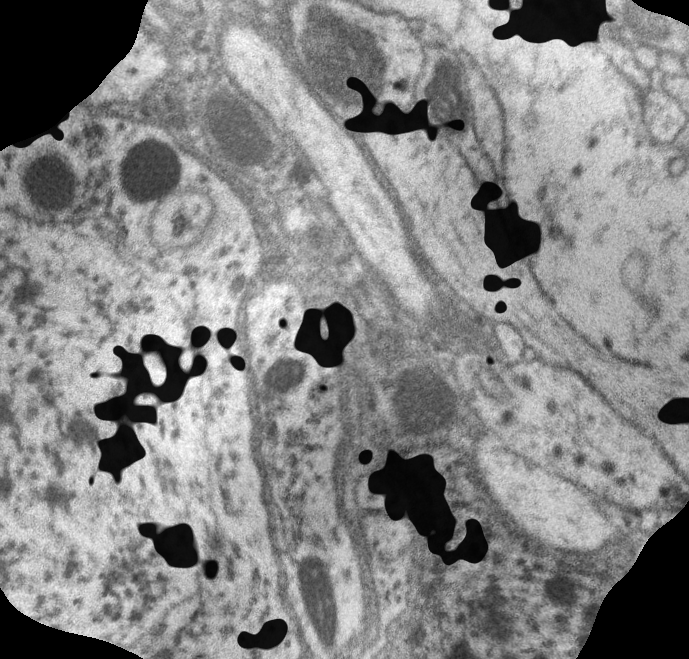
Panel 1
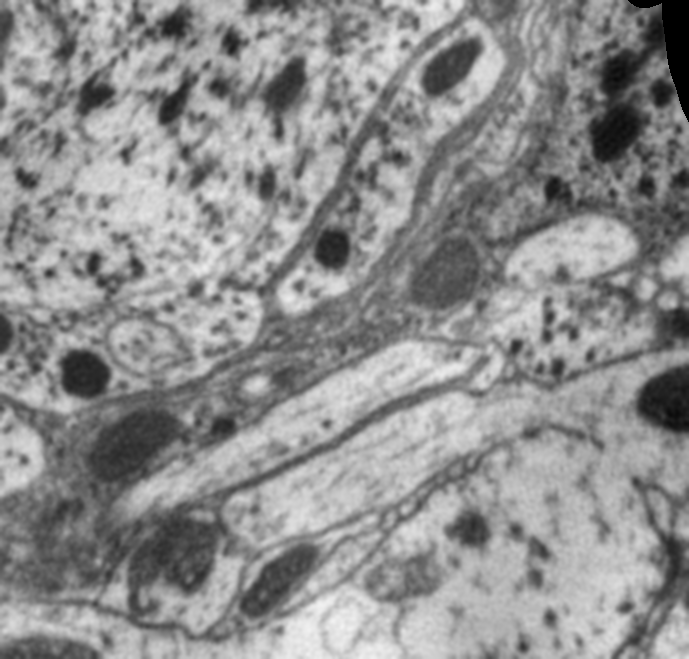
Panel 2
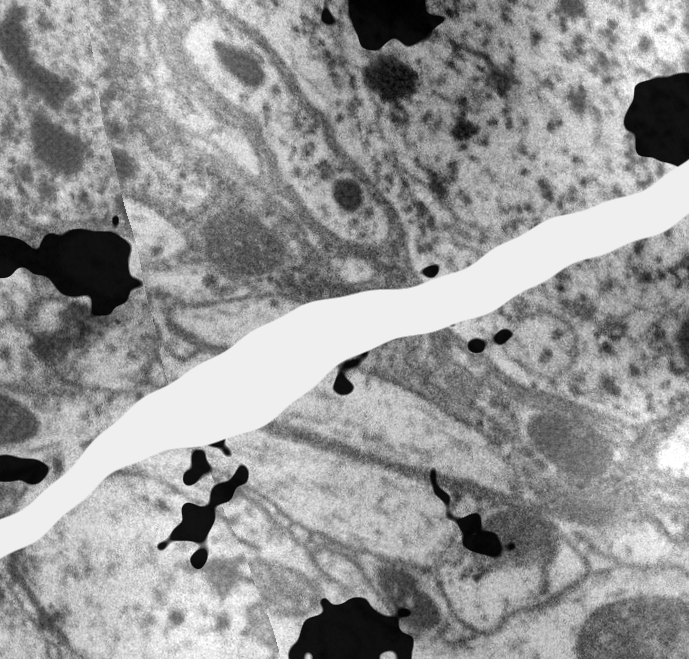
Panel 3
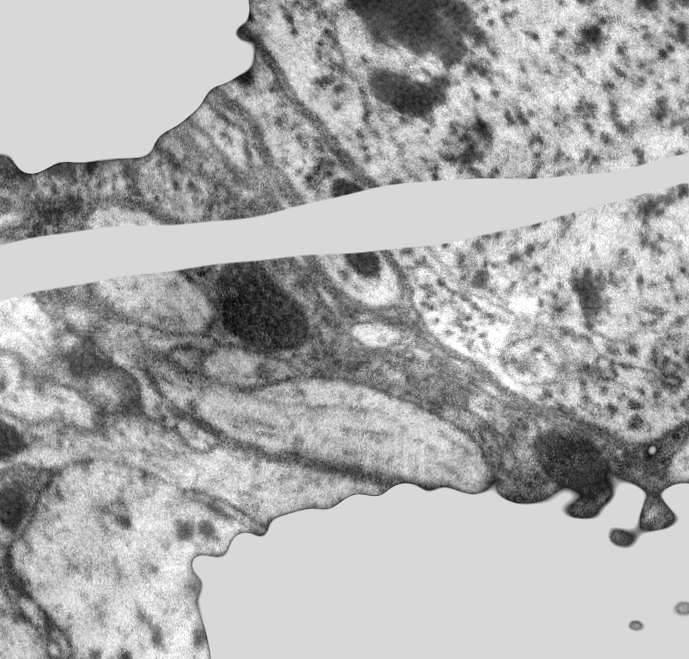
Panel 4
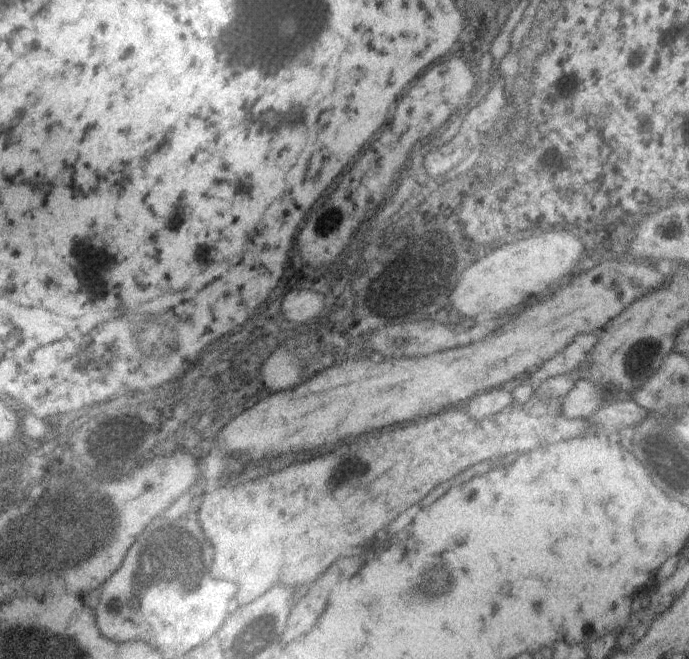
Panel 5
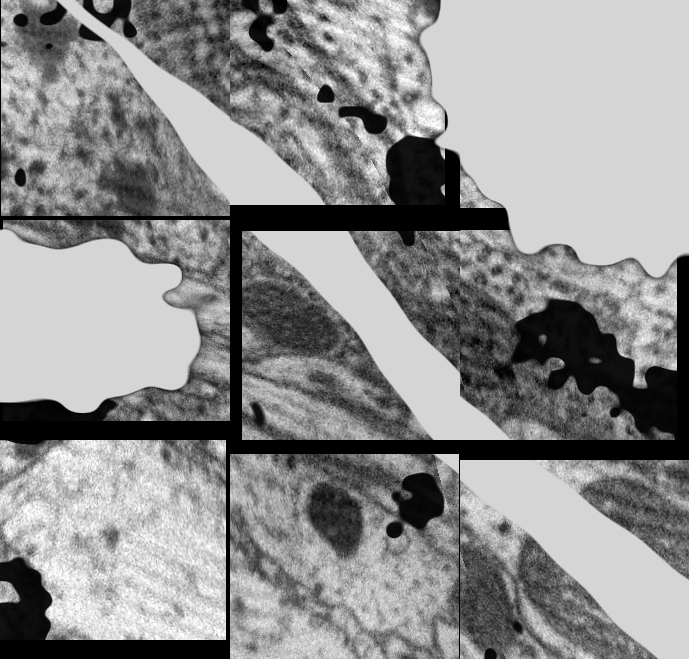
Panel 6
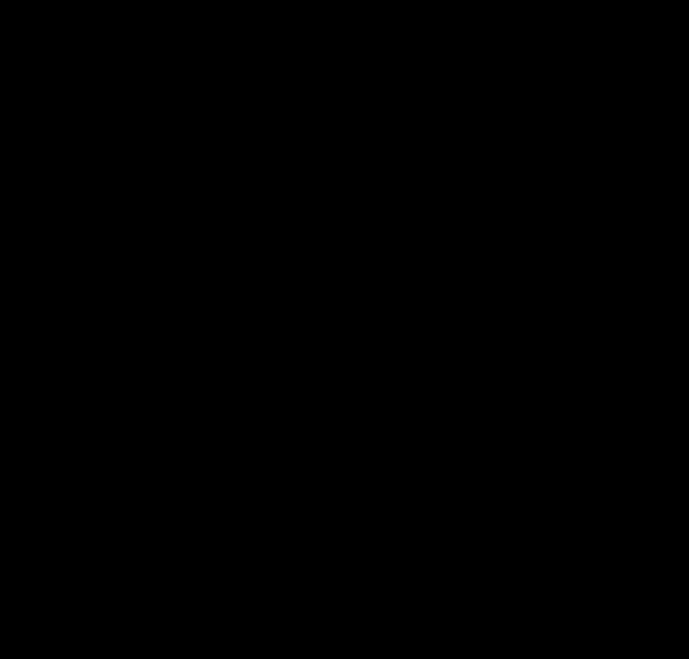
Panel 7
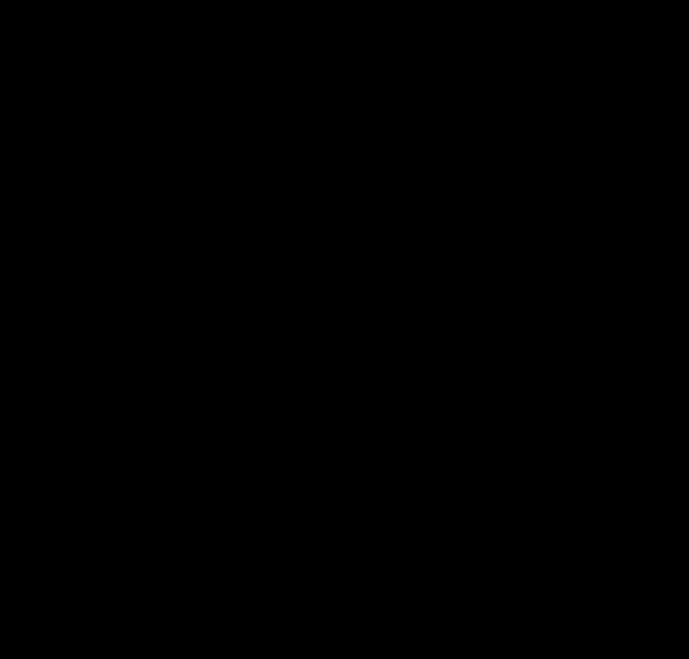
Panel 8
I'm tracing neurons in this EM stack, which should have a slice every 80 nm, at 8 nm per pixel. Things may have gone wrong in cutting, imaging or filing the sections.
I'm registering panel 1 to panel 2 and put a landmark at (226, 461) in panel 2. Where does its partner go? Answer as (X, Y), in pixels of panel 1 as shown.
(323, 148)

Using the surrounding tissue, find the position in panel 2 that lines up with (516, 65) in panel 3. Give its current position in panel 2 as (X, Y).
(161, 98)

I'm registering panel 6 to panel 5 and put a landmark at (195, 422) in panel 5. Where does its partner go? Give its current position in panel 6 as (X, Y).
(512, 397)

